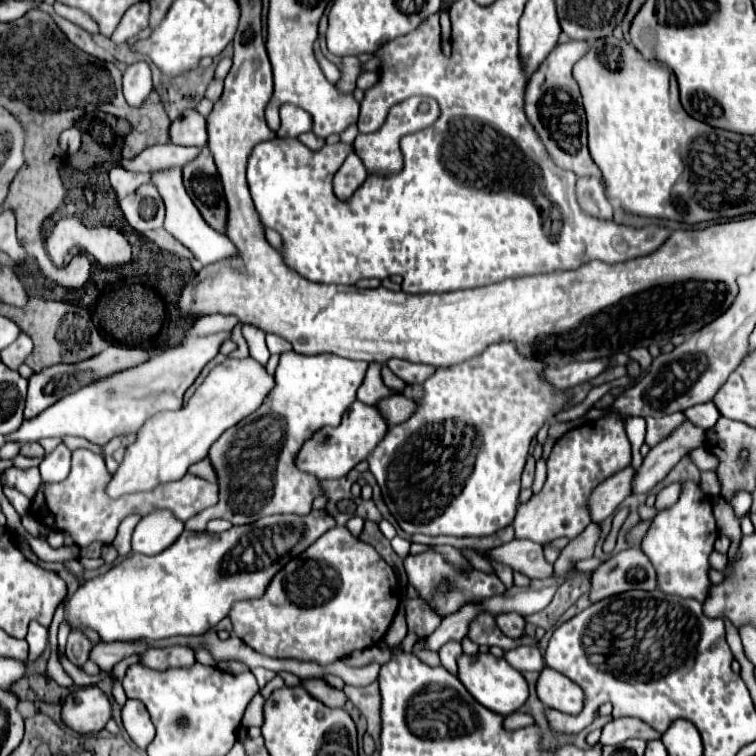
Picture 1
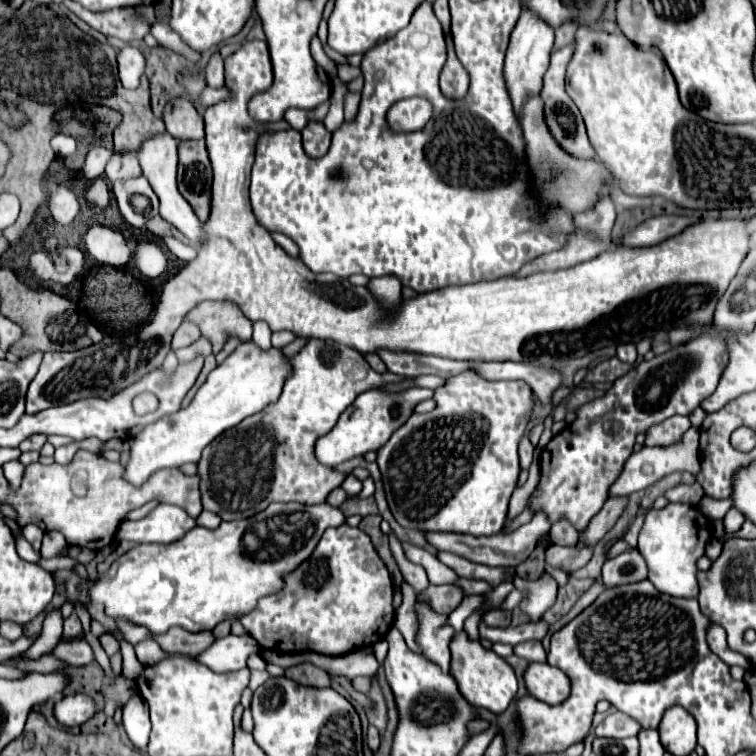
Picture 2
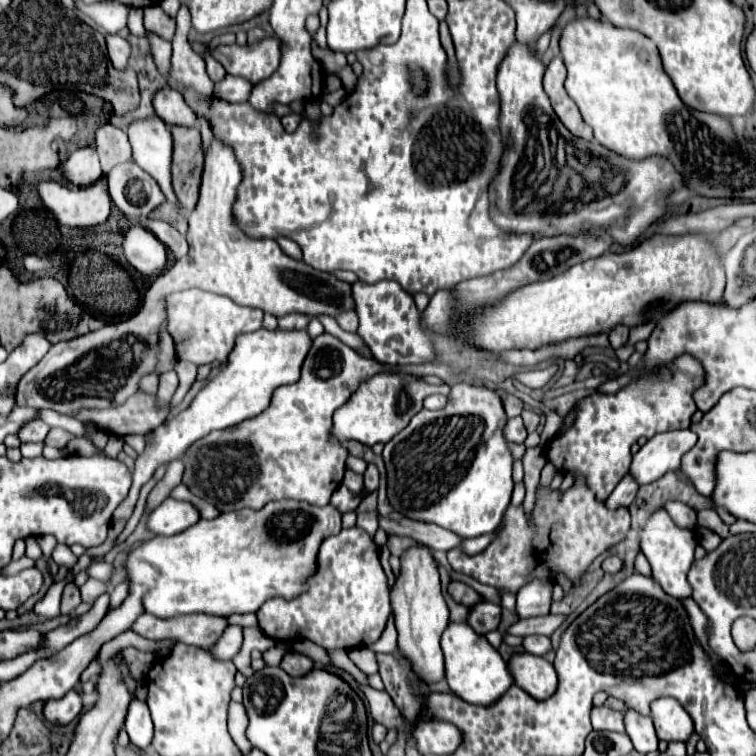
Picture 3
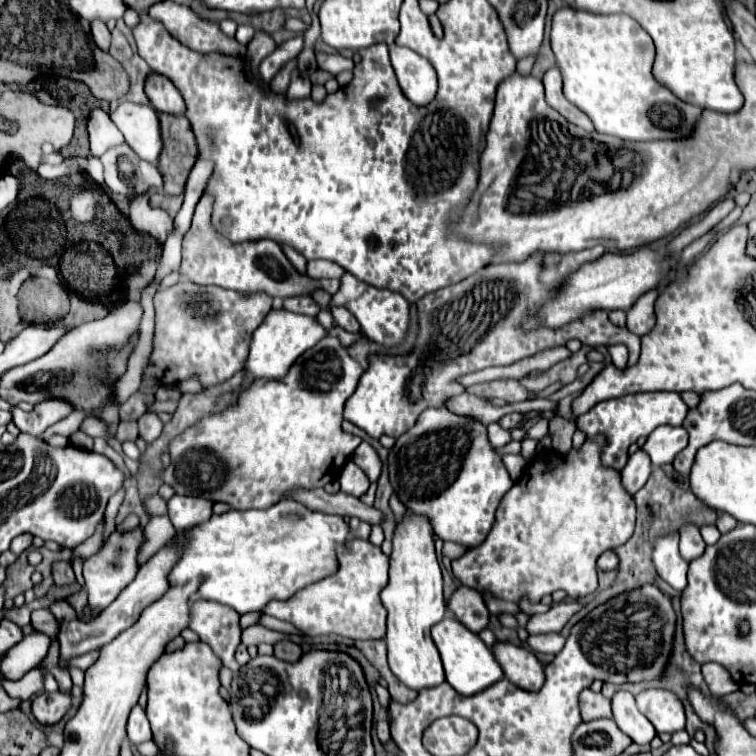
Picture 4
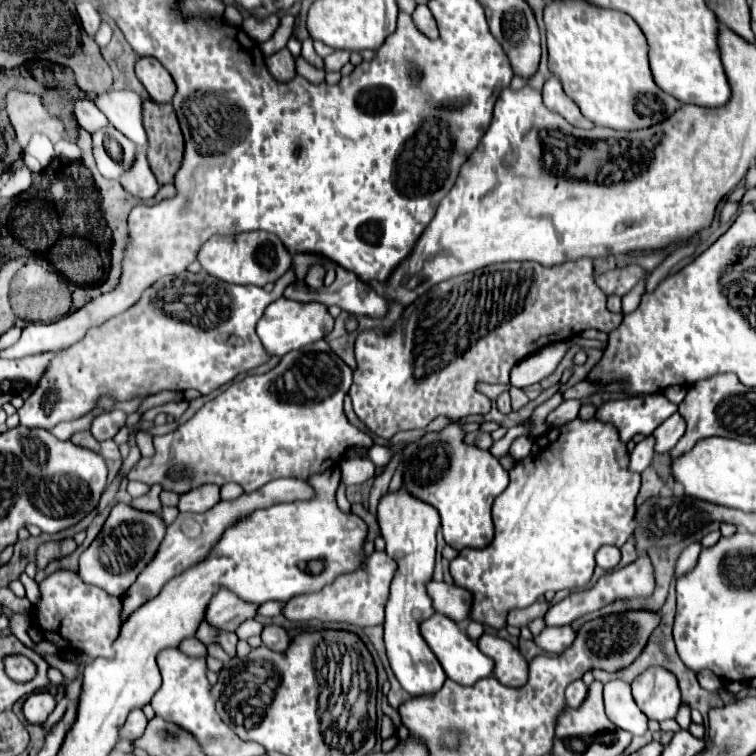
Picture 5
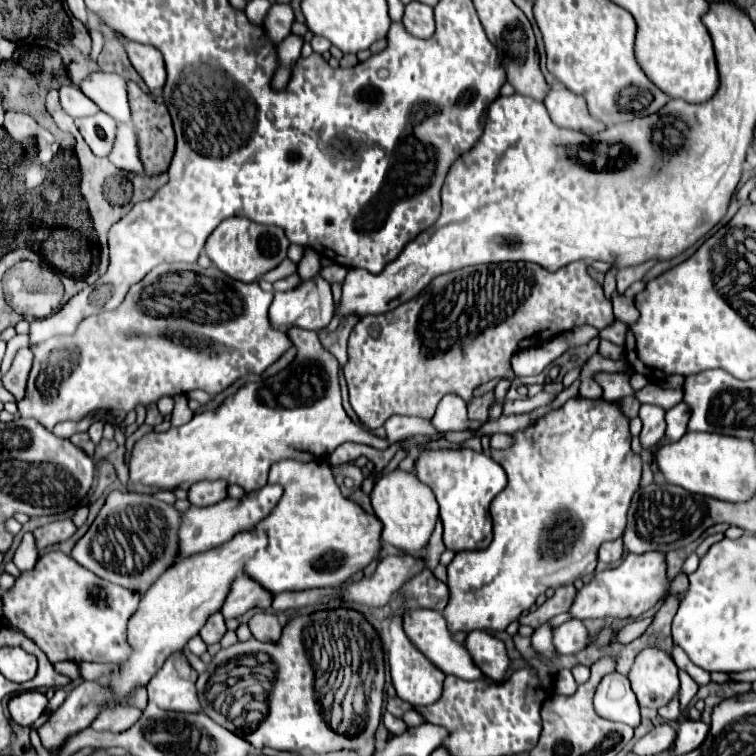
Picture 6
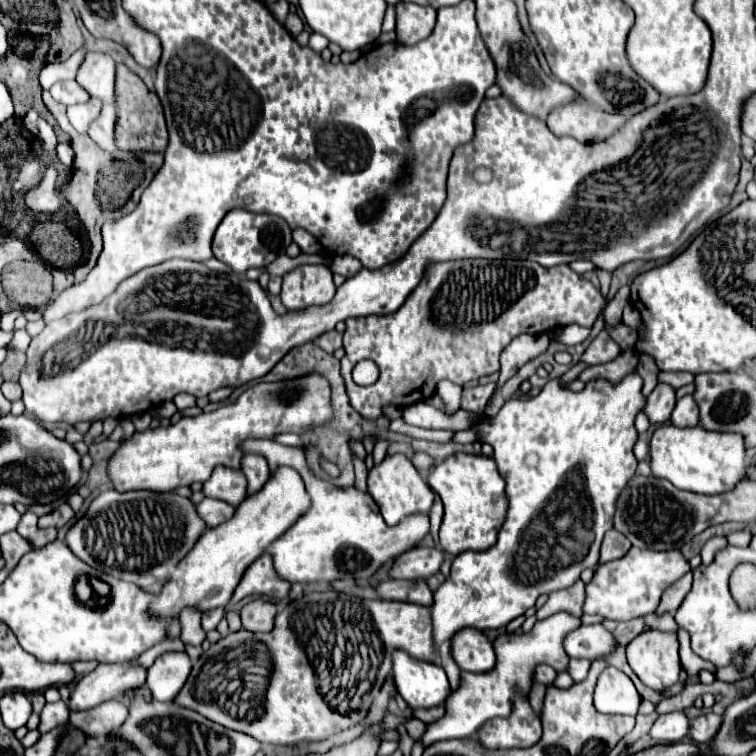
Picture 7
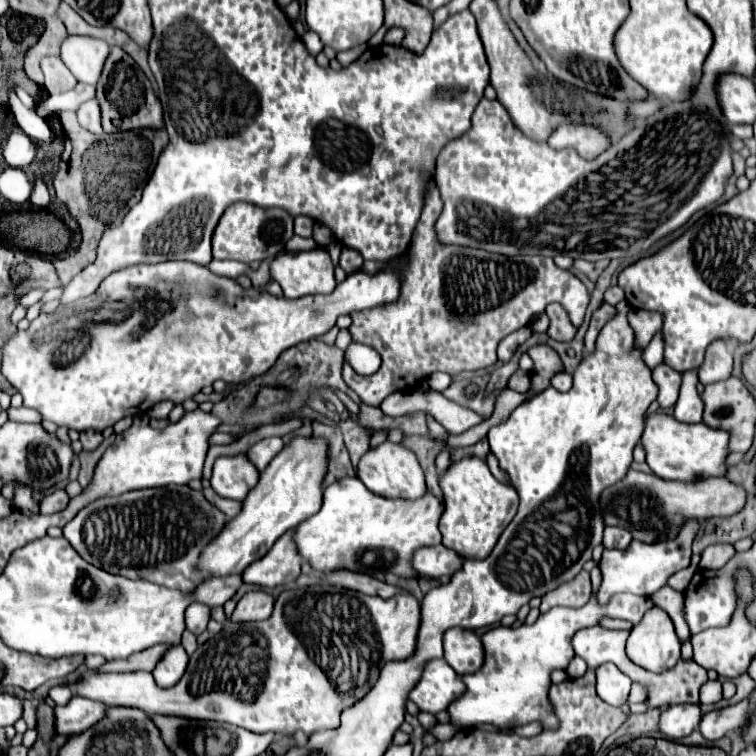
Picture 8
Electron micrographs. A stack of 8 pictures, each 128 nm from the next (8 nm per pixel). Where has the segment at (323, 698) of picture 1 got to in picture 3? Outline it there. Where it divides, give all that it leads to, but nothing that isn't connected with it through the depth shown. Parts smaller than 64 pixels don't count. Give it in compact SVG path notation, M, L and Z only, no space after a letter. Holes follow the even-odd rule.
M286 652L282 662L280 662L280 668L286 670L290 676L304 676L306 672L310 672L314 666L314 662L304 656L304 654L298 654L298 652Z

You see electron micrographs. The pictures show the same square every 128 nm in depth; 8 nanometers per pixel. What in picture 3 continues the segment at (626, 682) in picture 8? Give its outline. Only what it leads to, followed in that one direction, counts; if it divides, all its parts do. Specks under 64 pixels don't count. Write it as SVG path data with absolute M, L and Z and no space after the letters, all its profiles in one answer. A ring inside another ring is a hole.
M626 708L624 710L624 728L626 728L626 734L630 736L634 748L640 754L658 750L658 738L656 738L654 724L652 724L650 716L642 716L642 714Z

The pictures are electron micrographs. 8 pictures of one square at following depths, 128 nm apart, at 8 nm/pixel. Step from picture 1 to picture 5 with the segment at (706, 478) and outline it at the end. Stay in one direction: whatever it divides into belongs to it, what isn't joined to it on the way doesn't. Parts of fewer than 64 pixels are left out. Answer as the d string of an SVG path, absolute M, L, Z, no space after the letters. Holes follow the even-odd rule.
M676 412L672 414L668 420L664 420L656 430L654 430L654 436L656 436L656 452L668 452L676 446L676 442L682 438L686 430L686 422L684 418Z

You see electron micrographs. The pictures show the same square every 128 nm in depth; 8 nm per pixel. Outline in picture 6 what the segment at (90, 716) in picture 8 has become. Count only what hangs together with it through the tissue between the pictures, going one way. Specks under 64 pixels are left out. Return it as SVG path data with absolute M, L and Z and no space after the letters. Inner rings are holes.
M134 706L124 708L104 708L92 722L94 730L108 730L108 732L124 732L140 718L140 710Z

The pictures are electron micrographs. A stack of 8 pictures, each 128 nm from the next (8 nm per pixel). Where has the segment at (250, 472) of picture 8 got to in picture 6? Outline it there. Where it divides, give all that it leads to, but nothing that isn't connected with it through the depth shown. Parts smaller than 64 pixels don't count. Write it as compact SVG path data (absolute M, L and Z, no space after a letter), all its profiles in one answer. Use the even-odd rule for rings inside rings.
M216 480L216 482L198 482L188 490L188 500L194 506L210 506L228 496L228 482Z

